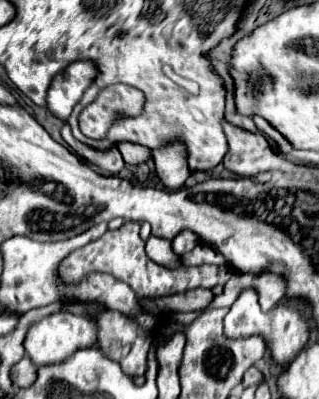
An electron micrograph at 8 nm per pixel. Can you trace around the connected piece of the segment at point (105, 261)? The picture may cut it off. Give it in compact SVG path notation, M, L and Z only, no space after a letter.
M127 221L121 229L107 231L101 239L81 249L75 249L75 253L69 253L69 257L61 261L57 273L65 283L79 283L83 275L91 275L91 273L107 273L107 275L117 277L119 281L125 281L139 297L157 299L157 297L173 295L173 293L195 289L195 287L211 289L215 285L225 285L229 277L233 275L233 269L229 265L223 265L223 267L219 265L201 265L201 267L199 265L197 267L179 265L177 269L167 269L163 265L157 265L145 253L145 241L139 237L139 223Z

